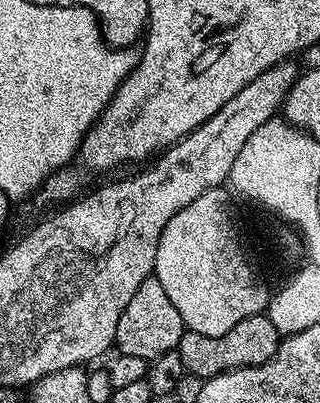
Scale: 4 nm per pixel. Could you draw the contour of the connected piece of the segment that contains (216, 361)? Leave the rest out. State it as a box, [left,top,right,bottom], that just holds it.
[177,313,280,379]

